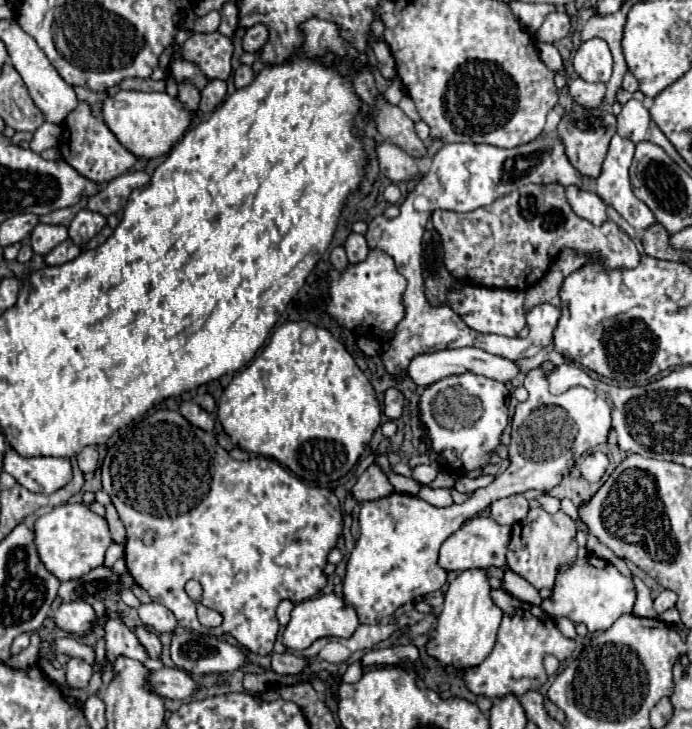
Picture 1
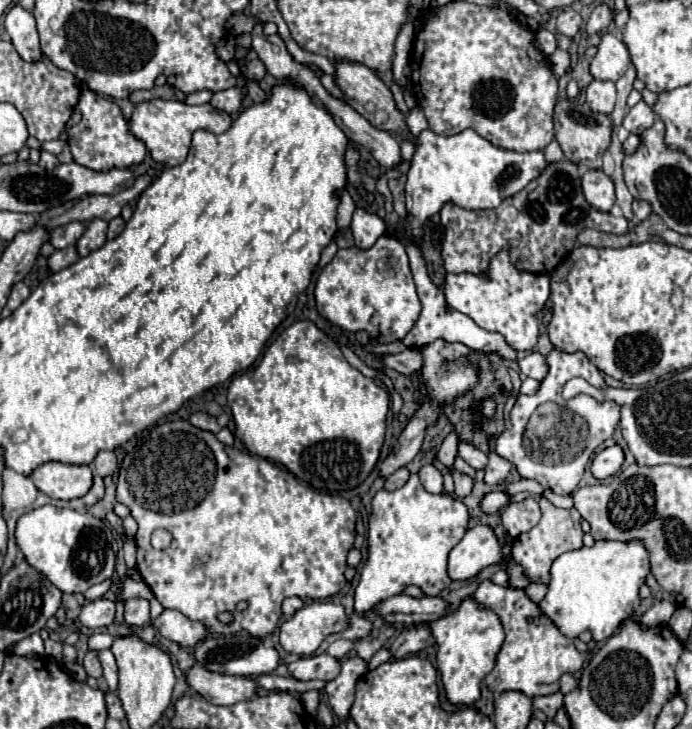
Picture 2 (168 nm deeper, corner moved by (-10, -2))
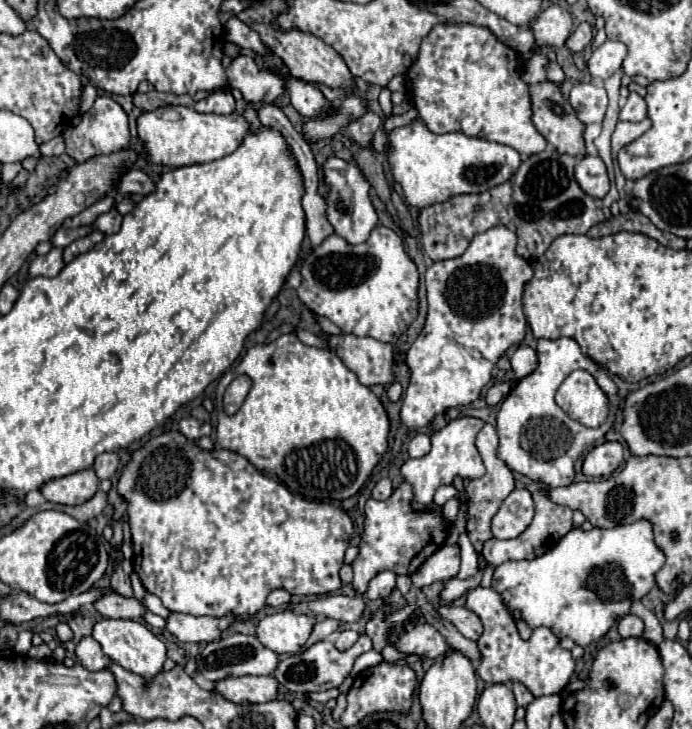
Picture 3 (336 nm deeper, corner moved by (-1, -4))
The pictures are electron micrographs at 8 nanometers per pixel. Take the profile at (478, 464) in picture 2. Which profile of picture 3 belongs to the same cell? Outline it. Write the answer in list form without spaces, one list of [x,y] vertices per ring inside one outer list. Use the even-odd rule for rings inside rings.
[[[475,416],[455,418],[447,426],[443,426],[441,430],[437,430],[437,432],[431,434],[431,450],[425,456],[421,456],[421,458],[409,458],[409,460],[403,462],[401,476],[403,476],[405,482],[411,484],[411,488],[413,488],[413,502],[415,504],[421,504],[421,506],[429,508],[433,504],[435,490],[441,484],[453,484],[455,472],[459,472],[461,478],[469,478],[469,480],[481,478],[485,474],[483,460],[481,460],[479,450],[475,446],[475,438],[477,438],[481,426],[485,426],[485,420],[475,418]],[[457,460],[459,460],[459,468],[455,468]]]

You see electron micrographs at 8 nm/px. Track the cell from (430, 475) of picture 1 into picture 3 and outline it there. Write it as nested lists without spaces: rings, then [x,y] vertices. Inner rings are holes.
[[[441,486],[441,488],[435,492],[435,500],[433,500],[433,502],[435,502],[437,508],[441,508],[441,506],[443,506],[449,498],[453,498],[455,494],[457,494],[457,490],[455,490],[453,486]]]

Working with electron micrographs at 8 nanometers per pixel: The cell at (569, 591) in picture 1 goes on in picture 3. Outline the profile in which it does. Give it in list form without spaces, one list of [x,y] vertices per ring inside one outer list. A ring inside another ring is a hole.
[[[641,518],[633,524],[615,526],[613,530],[571,528],[569,534],[565,534],[543,556],[521,562],[503,562],[501,566],[497,566],[493,572],[491,588],[501,594],[501,600],[505,602],[505,606],[509,606],[511,616],[523,620],[531,630],[545,626],[557,638],[569,636],[571,640],[575,640],[575,644],[585,648],[591,642],[603,638],[609,628],[629,612],[633,600],[641,600],[653,588],[655,574],[657,570],[661,570],[663,564],[665,554],[661,554],[661,548],[655,544],[653,524]]]

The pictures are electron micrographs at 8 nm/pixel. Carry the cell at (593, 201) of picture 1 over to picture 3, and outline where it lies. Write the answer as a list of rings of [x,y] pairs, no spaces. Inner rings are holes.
[[[585,154],[575,166],[575,178],[579,186],[593,198],[603,198],[609,192],[609,176],[599,156]]]

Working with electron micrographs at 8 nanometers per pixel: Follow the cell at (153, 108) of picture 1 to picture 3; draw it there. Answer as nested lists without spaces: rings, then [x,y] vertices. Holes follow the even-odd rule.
[[[165,106],[153,112],[145,112],[137,120],[139,136],[147,144],[149,162],[163,164],[171,168],[191,166],[191,164],[205,164],[217,158],[223,158],[237,150],[243,138],[249,134],[249,122],[241,114],[199,114],[193,108],[185,106]]]

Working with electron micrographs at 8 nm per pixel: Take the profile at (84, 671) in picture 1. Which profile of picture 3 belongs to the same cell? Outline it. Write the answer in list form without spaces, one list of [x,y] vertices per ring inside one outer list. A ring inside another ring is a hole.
[[[85,636],[77,644],[77,660],[87,668],[87,670],[103,670],[109,666],[111,658],[101,650],[99,642],[93,640],[91,636]]]

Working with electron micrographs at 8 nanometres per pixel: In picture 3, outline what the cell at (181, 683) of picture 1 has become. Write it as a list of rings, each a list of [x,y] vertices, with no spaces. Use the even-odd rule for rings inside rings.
[[[243,676],[217,682],[217,692],[237,704],[257,704],[277,698],[279,682],[273,676]]]

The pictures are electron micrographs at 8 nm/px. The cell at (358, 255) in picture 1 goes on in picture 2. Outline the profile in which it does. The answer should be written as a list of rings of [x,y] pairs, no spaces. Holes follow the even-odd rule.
[[[358,208],[352,216],[352,234],[356,240],[356,246],[362,250],[368,250],[374,246],[374,242],[386,234],[386,224],[384,220],[380,220],[376,214],[370,214],[364,208]]]

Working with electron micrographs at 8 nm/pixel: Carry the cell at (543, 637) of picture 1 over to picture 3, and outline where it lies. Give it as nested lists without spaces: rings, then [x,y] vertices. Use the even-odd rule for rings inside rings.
[[[475,588],[467,592],[467,608],[473,610],[485,630],[479,638],[479,650],[481,660],[477,666],[477,674],[487,684],[503,684],[503,682],[521,682],[525,684],[533,696],[545,696],[545,694],[561,694],[563,688],[569,684],[571,674],[575,672],[575,660],[569,650],[563,650],[559,646],[557,636],[549,628],[535,628],[531,634],[531,640],[523,642],[519,638],[515,620],[511,618],[509,610],[501,602],[499,594],[493,588]]]

